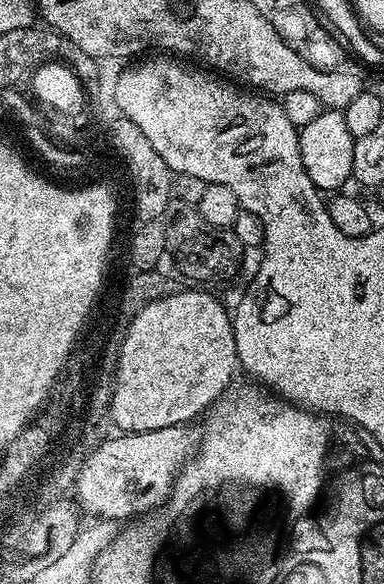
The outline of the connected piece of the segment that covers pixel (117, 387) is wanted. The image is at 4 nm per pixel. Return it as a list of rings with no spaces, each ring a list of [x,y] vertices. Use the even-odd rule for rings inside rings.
[[[175,290],[170,294],[160,296],[156,300],[151,300],[145,305],[128,322],[119,342],[119,357],[116,360],[113,391],[111,394],[110,423],[123,434],[129,432],[148,432],[149,430],[183,426],[188,423],[186,420],[193,419],[198,412],[198,416],[206,413],[233,384],[231,382],[231,375],[234,374],[235,368],[237,369],[237,357],[235,354],[235,331],[231,325],[232,319],[232,313],[228,309],[227,312],[223,309],[222,302],[217,297],[210,296],[207,292],[181,292],[181,290]]]

